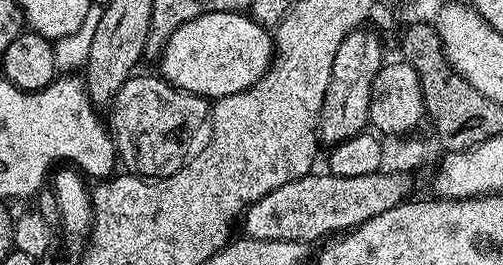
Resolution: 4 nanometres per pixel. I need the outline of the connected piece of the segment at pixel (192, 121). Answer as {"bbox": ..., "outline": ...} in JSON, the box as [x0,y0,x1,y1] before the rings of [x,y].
{"bbox":[109,76,209,180],"outline":[[[132,76],[121,84],[117,96],[109,107],[109,129],[111,137],[115,139],[115,148],[118,161],[121,163],[128,175],[140,180],[154,180],[157,178],[168,178],[173,176],[184,164],[187,163],[189,155],[192,153],[191,141],[195,138],[195,133],[199,129],[204,129],[209,118],[208,99],[202,98],[199,94],[191,94],[188,90],[179,90],[176,86],[171,86],[164,82],[162,77],[139,78]]]}

